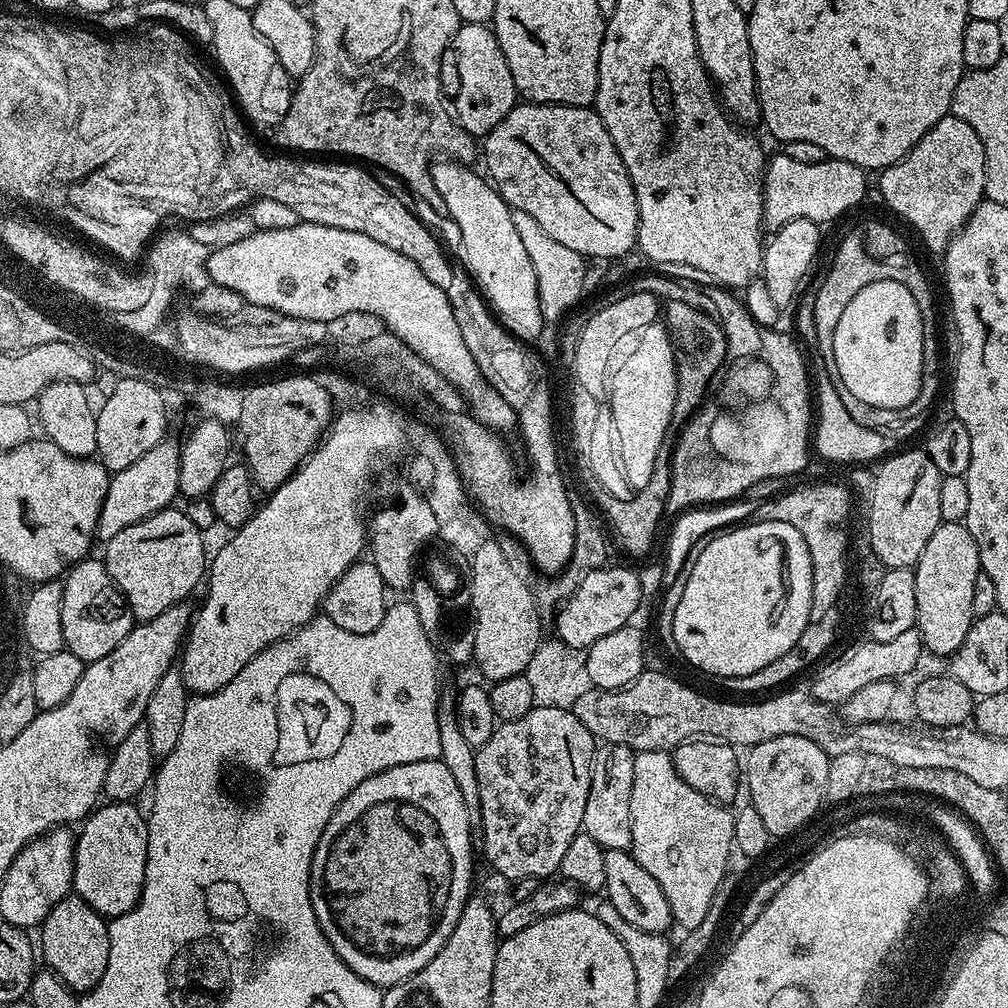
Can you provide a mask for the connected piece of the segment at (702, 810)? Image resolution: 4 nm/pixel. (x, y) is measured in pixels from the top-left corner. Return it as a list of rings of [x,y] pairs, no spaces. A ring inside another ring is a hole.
[[[638,752],[634,758],[634,790],[630,790],[630,818],[632,819],[632,856],[640,863],[642,870],[654,877],[662,886],[666,902],[670,902],[673,921],[687,930],[700,925],[706,918],[706,910],[717,896],[718,886],[726,878],[728,855],[733,855],[732,838],[733,813],[727,812],[723,803],[698,794],[694,786],[688,786],[676,772],[668,752]]]

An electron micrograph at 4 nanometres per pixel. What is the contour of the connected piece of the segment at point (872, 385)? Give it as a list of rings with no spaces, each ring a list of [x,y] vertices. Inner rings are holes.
[[[869,280],[842,310],[830,355],[846,390],[863,402],[886,408],[910,405],[918,398],[924,361],[924,327],[914,294],[897,280]]]

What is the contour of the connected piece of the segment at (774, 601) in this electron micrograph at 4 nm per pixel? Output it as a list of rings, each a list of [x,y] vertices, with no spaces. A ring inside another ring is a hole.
[[[779,518],[772,520],[760,520],[757,524],[744,522],[731,530],[721,531],[716,534],[716,542],[700,558],[696,571],[692,573],[692,579],[688,583],[688,590],[685,592],[684,603],[680,604],[679,612],[676,615],[676,637],[680,641],[684,651],[680,654],[683,662],[693,664],[700,672],[709,672],[712,676],[745,676],[762,670],[762,666],[770,666],[770,662],[783,660],[787,651],[798,642],[799,635],[805,630],[808,622],[812,620],[812,599],[814,598],[814,574],[810,566],[810,550],[806,550],[806,538],[790,526],[790,522],[782,522]]]

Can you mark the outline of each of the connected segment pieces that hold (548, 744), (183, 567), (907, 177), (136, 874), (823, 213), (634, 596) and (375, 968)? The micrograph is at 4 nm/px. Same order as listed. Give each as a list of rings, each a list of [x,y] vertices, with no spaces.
[[[532,707],[524,717],[518,718],[517,721],[506,721],[497,723],[494,734],[481,748],[475,749],[477,780],[479,797],[481,798],[482,810],[482,830],[484,831],[484,843],[482,851],[486,859],[492,863],[492,868],[500,876],[505,876],[509,882],[515,882],[524,878],[552,878],[559,873],[562,857],[565,856],[570,842],[581,832],[584,827],[582,814],[586,814],[586,794],[590,794],[590,766],[592,765],[592,755],[598,747],[590,730],[582,726],[580,719],[576,717],[575,711],[567,708],[540,708]]]
[[[169,506],[162,509],[161,512],[154,513],[153,516],[146,518],[142,522],[126,526],[123,530],[121,530],[121,532],[114,534],[114,538],[112,540],[107,541],[105,548],[108,549],[105,550],[104,556],[102,555],[102,563],[104,567],[107,568],[109,574],[111,574],[113,582],[116,583],[116,587],[119,588],[121,594],[123,594],[128,605],[129,612],[132,613],[133,617],[135,617],[137,621],[143,622],[150,618],[158,618],[158,614],[162,614],[162,610],[166,610],[170,607],[170,605],[177,602],[187,601],[189,599],[187,596],[190,595],[191,592],[199,586],[199,584],[201,587],[202,581],[206,576],[206,556],[204,560],[204,540],[200,536],[203,536],[202,529],[198,526],[194,526],[194,522],[188,516],[187,511],[180,509],[179,512],[179,510],[176,509],[176,506]]]
[[[951,114],[944,116],[896,164],[879,173],[878,187],[887,210],[897,212],[936,254],[943,253],[968,215],[985,199],[986,150],[978,130]]]
[[[108,802],[97,807],[79,825],[72,886],[75,895],[105,918],[131,912],[140,900],[146,878],[148,821],[132,802]]]
[[[783,154],[767,161],[764,175],[764,228],[775,230],[794,218],[806,218],[810,222],[827,226],[831,220],[844,216],[855,204],[863,205],[870,187],[865,169],[854,166],[850,162],[825,158],[822,162],[798,162],[794,158]]]
[[[603,566],[586,571],[579,577],[580,585],[570,592],[570,595],[555,613],[558,639],[572,648],[587,649],[598,638],[606,638],[606,634],[614,634],[614,630],[625,627],[628,620],[640,608],[640,576],[628,568],[610,568]]]
[[[423,760],[422,762],[406,762],[402,766],[394,766],[390,770],[382,770],[366,782],[354,786],[350,794],[334,810],[330,822],[322,830],[322,834],[316,843],[316,849],[312,855],[312,865],[308,871],[308,897],[314,910],[314,918],[322,930],[324,937],[334,948],[334,954],[350,966],[358,978],[375,984],[381,989],[387,990],[393,984],[408,980],[422,966],[426,966],[442,950],[442,946],[450,938],[454,926],[464,909],[464,903],[470,899],[468,892],[472,888],[472,851],[474,845],[470,834],[470,822],[466,814],[466,805],[462,800],[461,791],[454,782],[443,762],[439,760]]]

